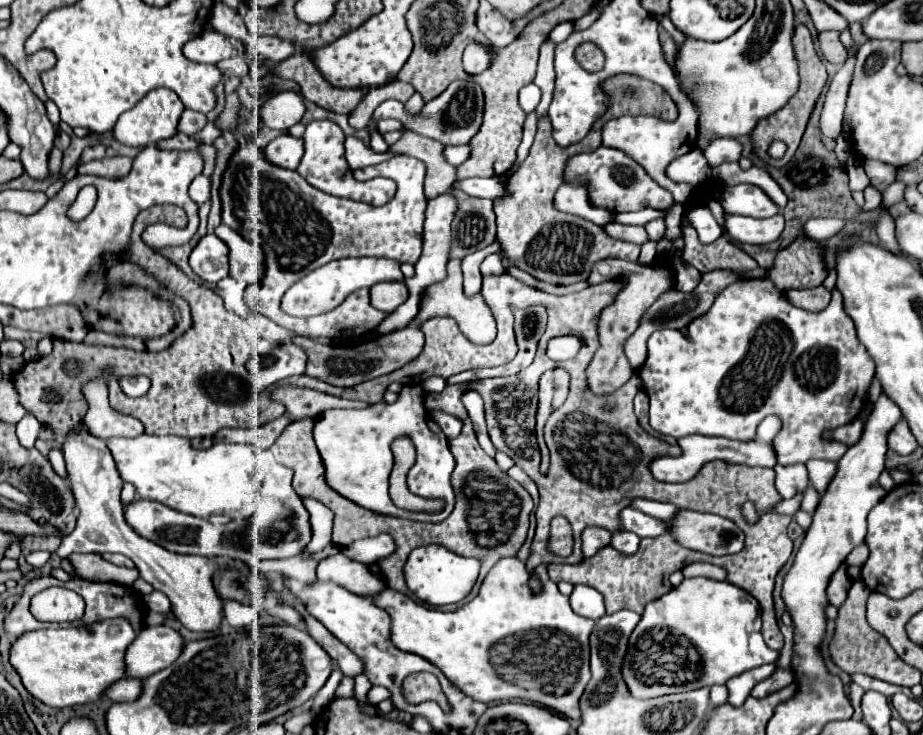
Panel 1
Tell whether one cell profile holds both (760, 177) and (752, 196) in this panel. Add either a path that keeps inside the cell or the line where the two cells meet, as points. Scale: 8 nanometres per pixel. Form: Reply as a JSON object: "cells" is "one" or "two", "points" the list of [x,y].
{"cells":"two","points":[[741,184],[753,184],[757,187],[760,187],[769,196],[769,199],[772,199],[773,203],[777,204],[777,207],[780,209],[780,212]]}

